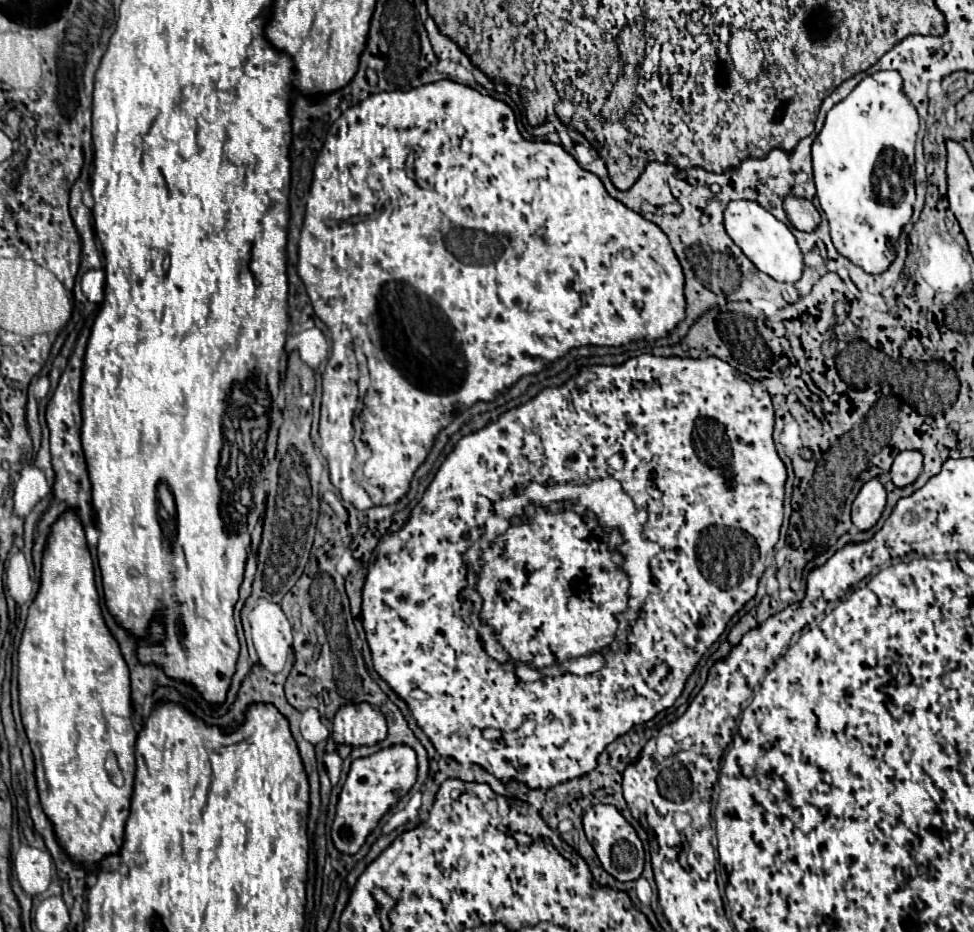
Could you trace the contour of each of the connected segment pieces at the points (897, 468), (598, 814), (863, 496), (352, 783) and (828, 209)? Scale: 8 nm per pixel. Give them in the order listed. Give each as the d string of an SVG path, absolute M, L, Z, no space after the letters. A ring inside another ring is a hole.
M905 450L895 458L891 466L891 480L895 482L897 488L911 486L911 482L915 482L921 470L923 470L923 456L915 450Z
M599 804L599 806L593 806L591 810L587 810L583 816L583 828L585 828L587 840L591 842L595 854L607 874L611 874L619 882L631 882L641 876L643 862L645 862L643 844L637 838L633 826L621 816L621 812L615 806Z
M879 478L869 480L861 492L857 494L853 508L851 508L851 516L853 516L853 524L857 526L857 530L867 532L871 530L877 520L881 518L883 510L885 510L885 488L881 484Z
M391 746L369 758L359 758L351 764L343 792L337 804L337 816L333 820L331 838L339 852L357 854L367 836L377 828L379 820L393 808L417 780L417 758L407 746Z
M881 70L881 72L875 72L873 76L865 76L857 88L853 88L853 92L841 100L839 104L835 104L829 112L827 112L827 118L825 118L825 126L823 130L819 132L819 136L815 138L813 142L813 178L815 178L815 186L817 186L817 196L819 196L819 202L821 202L821 208L823 212L827 214L827 220L829 220L829 226L831 226L831 238L833 238L833 244L835 248L839 250L839 254L843 254L845 258L849 258L853 264L861 266L865 272L871 272L871 274L879 274L883 270L889 268L889 264L893 262L895 258L895 242L901 234L901 228L909 222L911 214L913 214L913 202L915 202L915 186L913 186L913 170L915 170L915 138L917 138L917 130L919 130L919 114L915 110L915 106L911 104L911 100L907 98L905 90L903 90L903 78L899 76L897 70Z

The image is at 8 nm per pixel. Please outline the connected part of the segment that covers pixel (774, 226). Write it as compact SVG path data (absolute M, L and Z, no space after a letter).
M733 200L725 208L725 230L743 254L765 274L779 282L797 282L803 270L803 256L791 230L771 212L753 200Z

